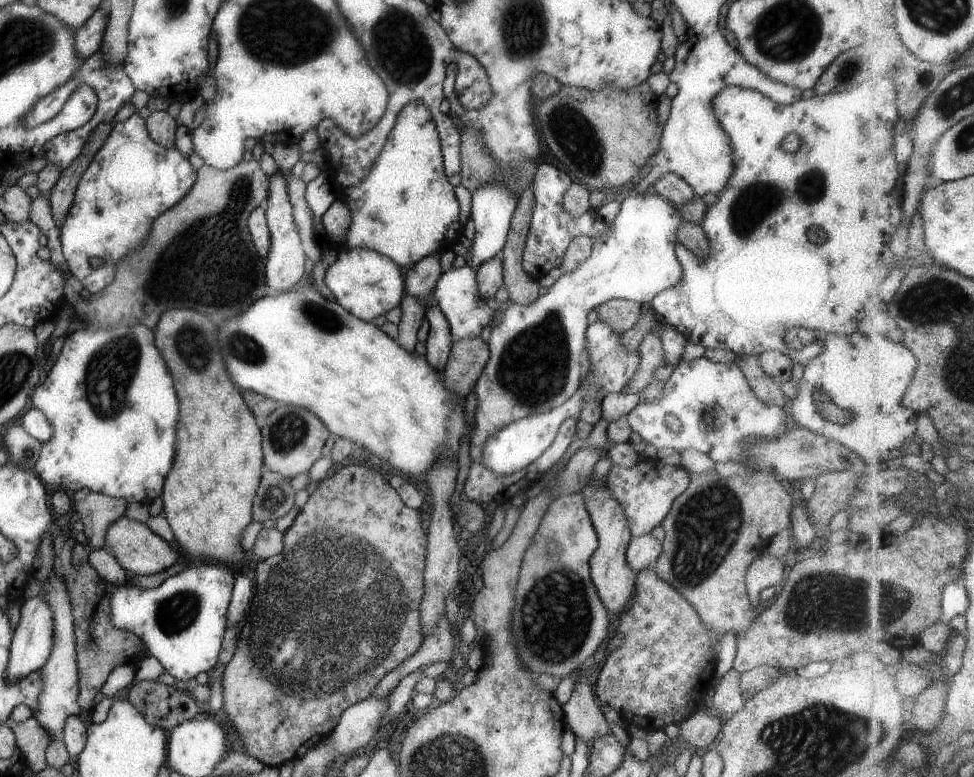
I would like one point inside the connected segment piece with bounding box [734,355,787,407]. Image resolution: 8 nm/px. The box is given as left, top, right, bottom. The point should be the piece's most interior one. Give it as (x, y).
(767, 390)

